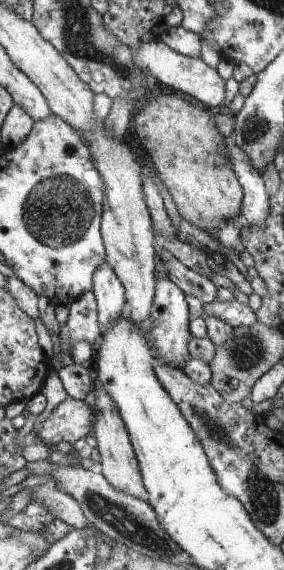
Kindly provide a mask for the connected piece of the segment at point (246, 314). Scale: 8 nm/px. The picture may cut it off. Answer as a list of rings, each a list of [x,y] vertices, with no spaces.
[[[236,299],[223,303],[216,301],[203,306],[204,319],[208,319],[208,317],[214,315],[214,317],[226,321],[232,328],[241,326],[249,327],[250,325],[254,325],[256,321],[259,321],[257,319],[257,313],[252,311],[252,307],[249,307],[248,304],[240,303]]]

